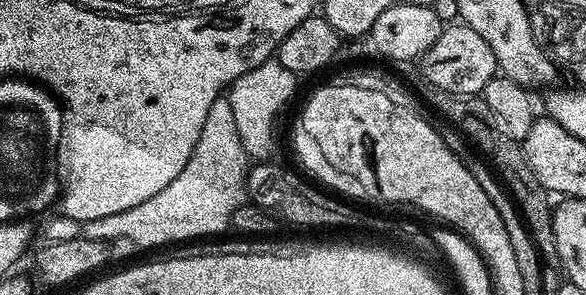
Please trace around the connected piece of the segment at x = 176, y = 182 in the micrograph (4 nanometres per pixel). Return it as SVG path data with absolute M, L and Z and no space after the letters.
M226 96L212 98L209 112L205 112L205 124L201 124L201 136L197 136L197 144L193 148L193 156L189 156L181 173L169 180L157 196L149 196L149 200L144 200L142 204L125 208L125 212L113 212L113 216L101 216L82 223L82 237L104 244L120 238L135 246L167 246L170 242L183 244L188 240L222 235L222 230L231 226L234 210L245 202L248 169L249 155L241 144L229 100Z

